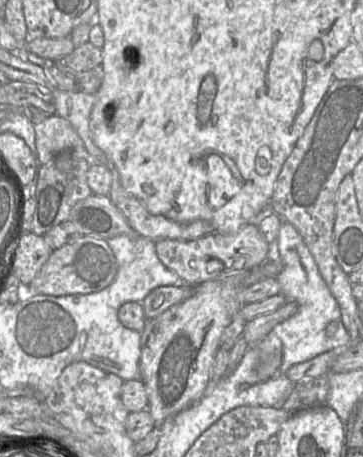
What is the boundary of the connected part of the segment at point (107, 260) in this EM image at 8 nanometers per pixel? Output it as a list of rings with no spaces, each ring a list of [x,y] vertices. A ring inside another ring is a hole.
[[[82,236],[54,249],[36,277],[28,285],[33,293],[64,296],[98,292],[109,286],[117,274],[117,261],[107,240]]]

